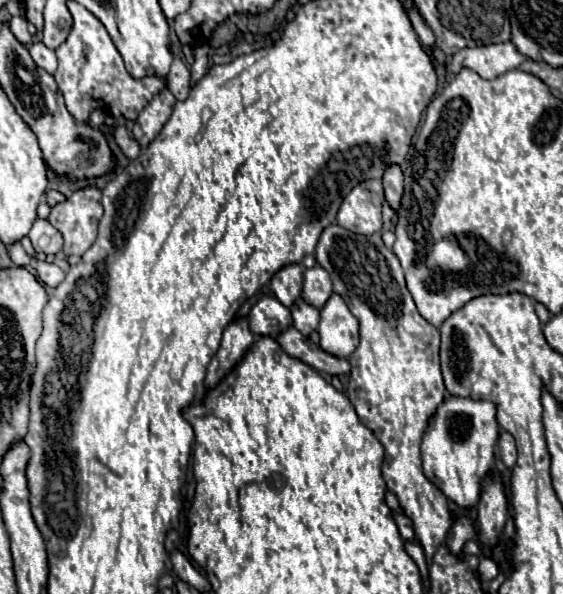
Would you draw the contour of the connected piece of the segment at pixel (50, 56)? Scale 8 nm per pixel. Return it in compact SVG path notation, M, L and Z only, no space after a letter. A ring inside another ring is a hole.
M40 40L30 46L30 54L32 54L34 62L36 62L40 68L48 70L50 74L56 72L56 54L54 54L54 50L46 48Z

